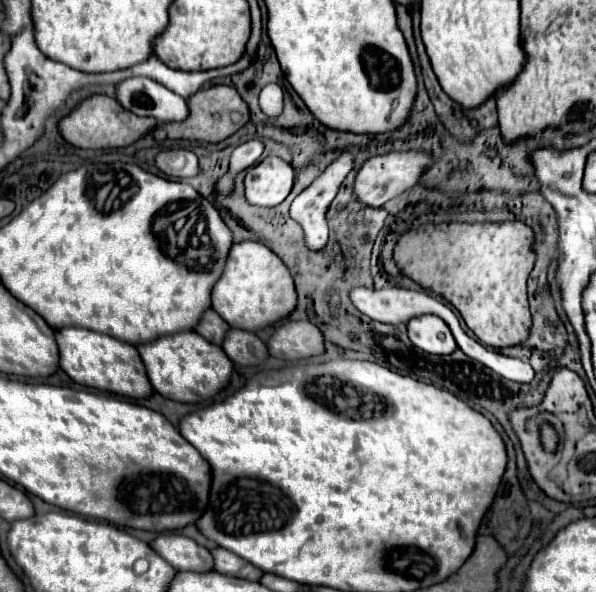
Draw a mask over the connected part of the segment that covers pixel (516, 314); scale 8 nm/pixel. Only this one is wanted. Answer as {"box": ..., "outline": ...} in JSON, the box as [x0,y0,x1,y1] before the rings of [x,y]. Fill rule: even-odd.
{"box":[393,222,535,348],"outline":[[[523,222],[425,224],[399,238],[393,260],[401,274],[453,304],[483,344],[503,348],[529,336],[527,278],[535,266],[533,242],[533,230]]]}

